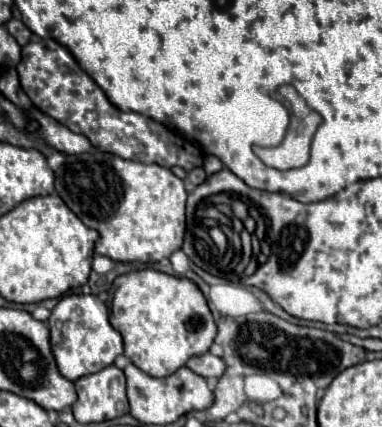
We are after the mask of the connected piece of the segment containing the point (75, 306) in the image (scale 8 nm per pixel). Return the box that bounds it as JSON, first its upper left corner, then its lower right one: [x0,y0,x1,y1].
[47,295,123,381]

